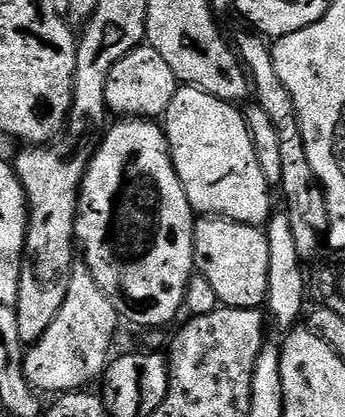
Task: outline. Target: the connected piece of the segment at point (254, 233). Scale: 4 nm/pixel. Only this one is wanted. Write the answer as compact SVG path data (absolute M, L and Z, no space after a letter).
M202 217L193 227L193 265L196 273L207 276L207 281L222 307L231 310L256 310L265 306L270 252L269 241L262 227L232 222L230 218Z

